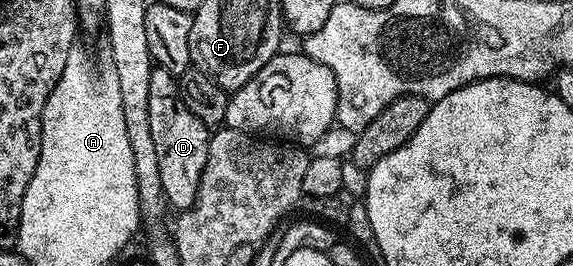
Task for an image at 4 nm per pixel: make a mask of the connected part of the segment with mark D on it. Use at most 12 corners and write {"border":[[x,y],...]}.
{"border":[[153,69],[150,136],[165,203],[189,210],[210,128],[177,75]]}

